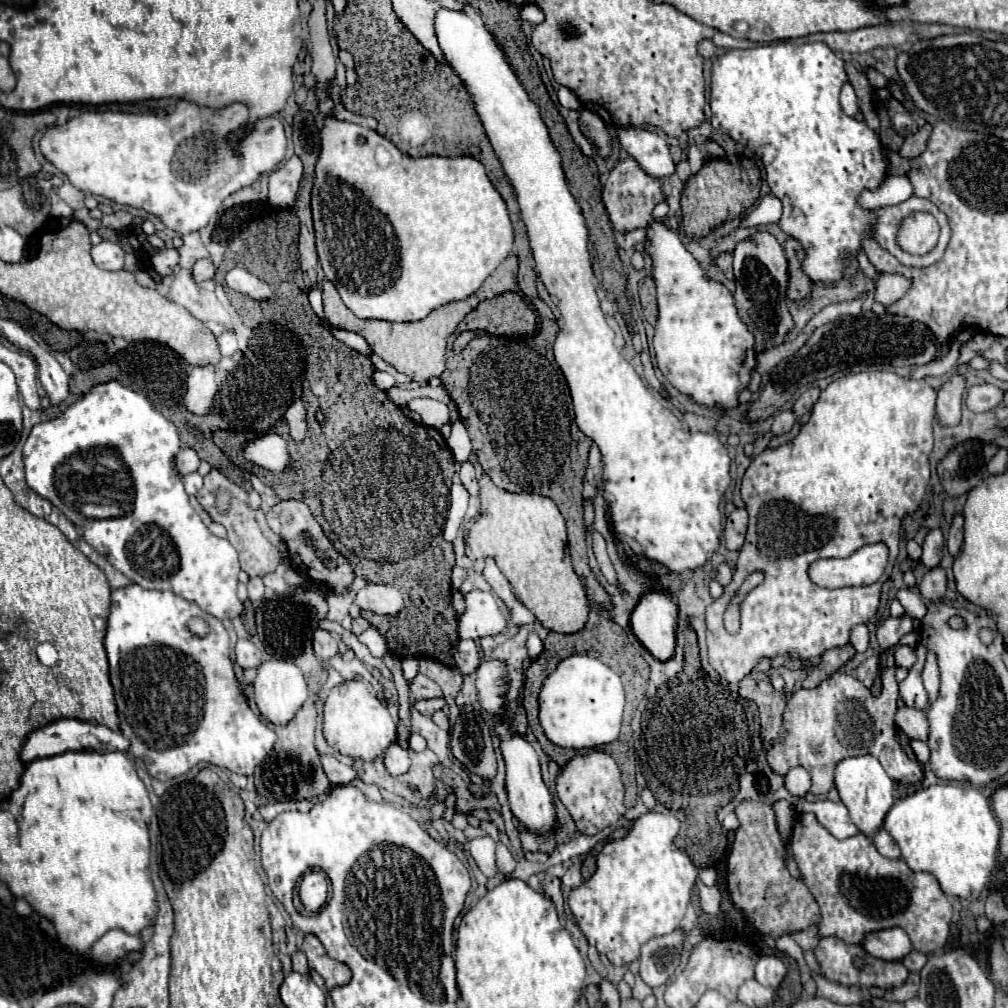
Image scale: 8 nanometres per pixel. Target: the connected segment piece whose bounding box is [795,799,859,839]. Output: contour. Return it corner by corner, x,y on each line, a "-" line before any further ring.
799,799
799,803
795,807
801,813
807,813
807,811
815,813
819,823
837,839
847,839
847,837
853,837
859,833
859,829
851,821
847,807
843,803
833,803
833,801
809,803
805,799

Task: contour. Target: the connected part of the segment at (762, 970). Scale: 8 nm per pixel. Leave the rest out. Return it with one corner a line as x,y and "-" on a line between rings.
765,955
757,961
755,965
755,979
763,985
763,987
771,987
777,989
779,983
783,981
787,969
783,965
783,961
779,957
773,955

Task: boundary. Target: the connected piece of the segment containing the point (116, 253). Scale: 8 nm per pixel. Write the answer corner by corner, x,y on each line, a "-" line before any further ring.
101,241
91,249
91,257
97,267
107,271
121,271
125,265
125,251
119,243

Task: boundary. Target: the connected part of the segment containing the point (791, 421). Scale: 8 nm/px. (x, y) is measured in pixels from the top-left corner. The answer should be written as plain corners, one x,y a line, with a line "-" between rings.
789,409
789,411
781,411
777,417
775,417
775,421
773,421
773,433
775,435
783,435
783,433
787,433
793,425
795,425
795,421
797,421
797,417
795,417
795,413

